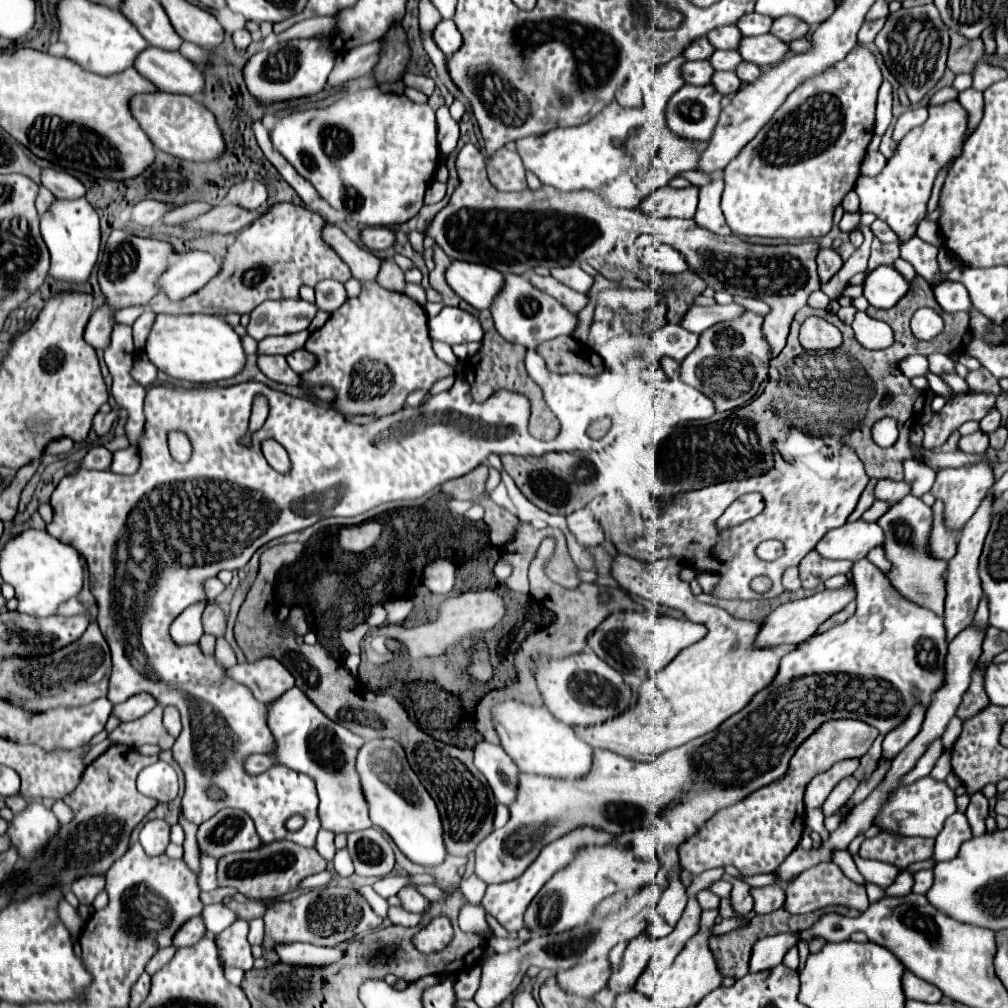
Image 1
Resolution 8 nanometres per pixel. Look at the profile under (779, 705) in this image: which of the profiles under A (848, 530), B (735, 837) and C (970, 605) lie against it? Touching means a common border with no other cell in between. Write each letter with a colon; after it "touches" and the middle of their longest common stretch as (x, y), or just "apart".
A: touches (859, 558)
B: touches (844, 718)
C: touches (945, 629)

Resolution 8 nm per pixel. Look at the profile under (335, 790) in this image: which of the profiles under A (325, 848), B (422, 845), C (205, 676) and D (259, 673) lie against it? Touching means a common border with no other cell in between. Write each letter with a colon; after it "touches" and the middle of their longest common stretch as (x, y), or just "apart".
A: touches (328, 830)
B: touches (361, 785)
C: touches (283, 766)
D: touches (281, 696)

